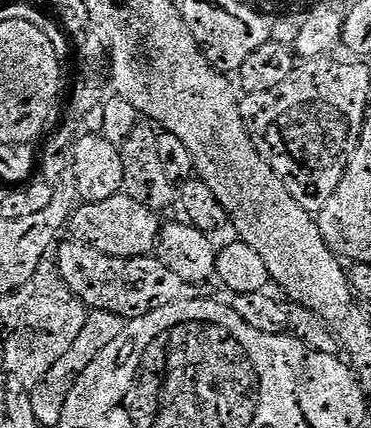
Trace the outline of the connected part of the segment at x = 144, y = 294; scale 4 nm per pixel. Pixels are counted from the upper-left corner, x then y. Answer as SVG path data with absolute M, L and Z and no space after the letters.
M73 240L57 246L56 268L70 290L84 302L87 310L115 313L120 318L133 319L163 304L162 281L171 280L172 277L165 261L154 255L115 257L113 253L104 253L81 240Z

